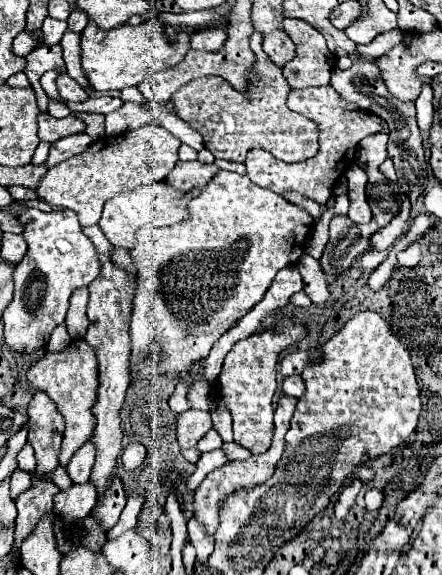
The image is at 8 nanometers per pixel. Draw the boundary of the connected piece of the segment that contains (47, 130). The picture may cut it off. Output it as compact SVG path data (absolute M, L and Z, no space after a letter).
M47 113L39 115L39 139L41 141L53 143L67 135L75 135L75 133L83 133L83 131L85 131L85 123L81 119L77 119L73 113L65 119L55 119Z

